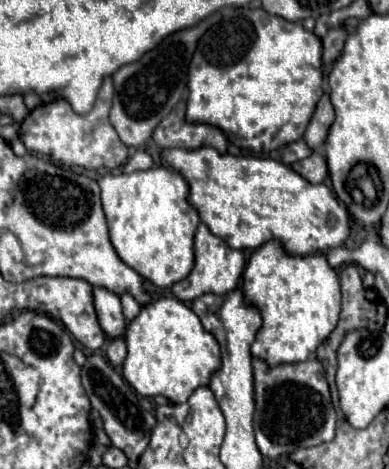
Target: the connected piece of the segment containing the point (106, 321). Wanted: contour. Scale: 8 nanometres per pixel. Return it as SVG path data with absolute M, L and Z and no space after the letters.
M96 287L94 289L94 307L98 313L98 323L102 327L102 331L106 333L106 337L112 339L120 339L126 333L126 319L122 315L122 305L120 305L120 297Z

